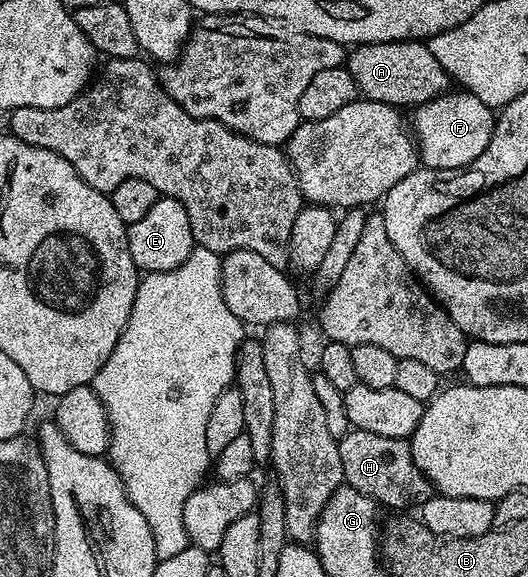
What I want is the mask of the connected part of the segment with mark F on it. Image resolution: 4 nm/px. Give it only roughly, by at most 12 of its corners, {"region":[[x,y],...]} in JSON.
{"region":[[446,91],[412,110],[426,169],[461,169],[491,143],[494,110]]}

